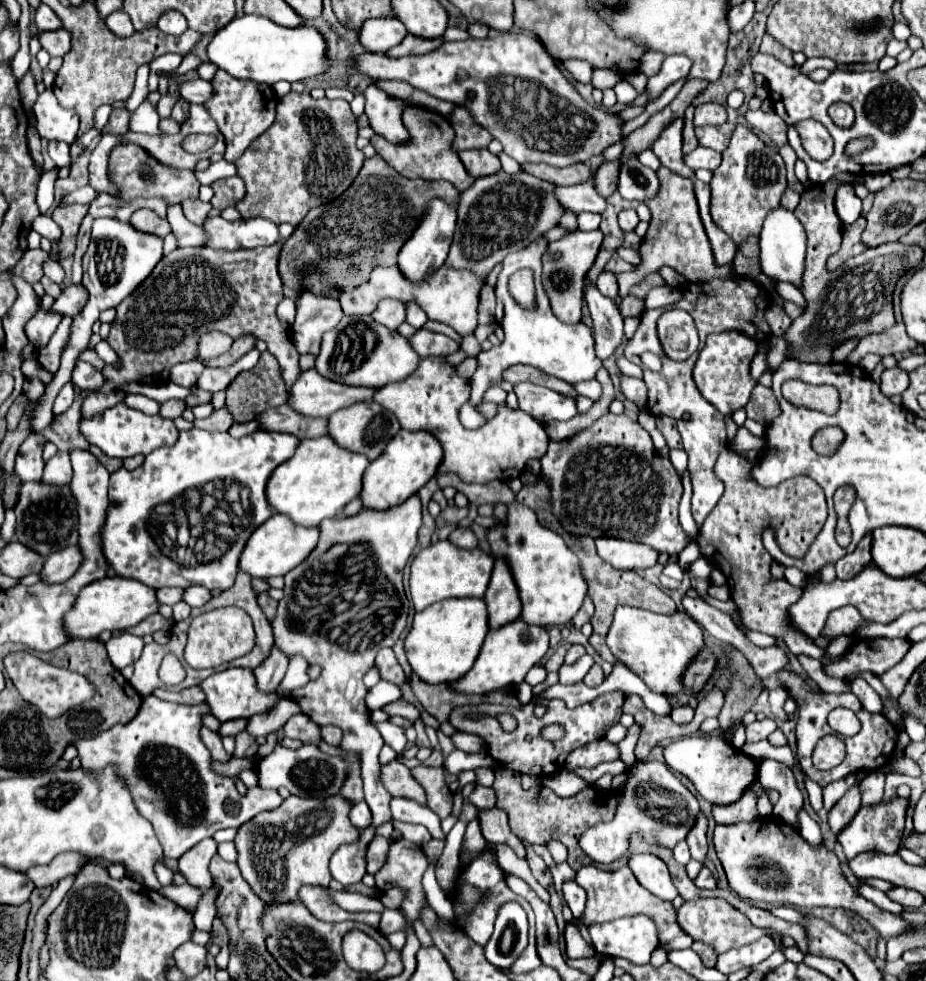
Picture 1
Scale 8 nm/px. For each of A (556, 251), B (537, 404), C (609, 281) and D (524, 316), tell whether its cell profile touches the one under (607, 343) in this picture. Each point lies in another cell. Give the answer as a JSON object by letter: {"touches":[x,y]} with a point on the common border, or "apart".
{"A":{"touches":[582,289]},"B":"apart","C":{"touches":[602,293]},"D":{"touches":[594,345]}}

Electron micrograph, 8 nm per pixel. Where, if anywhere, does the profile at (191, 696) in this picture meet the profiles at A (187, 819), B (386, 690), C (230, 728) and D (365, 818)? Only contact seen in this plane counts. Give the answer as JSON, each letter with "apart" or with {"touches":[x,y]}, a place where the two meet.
{"A":{"touches":[177,702]},"B":"apart","C":"apart","D":"apart"}

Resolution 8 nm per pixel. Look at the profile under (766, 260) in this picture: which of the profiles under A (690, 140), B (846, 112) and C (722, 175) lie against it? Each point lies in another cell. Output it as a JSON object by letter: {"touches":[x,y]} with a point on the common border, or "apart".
{"A":"apart","B":"apart","C":{"touches":[765,218]}}

